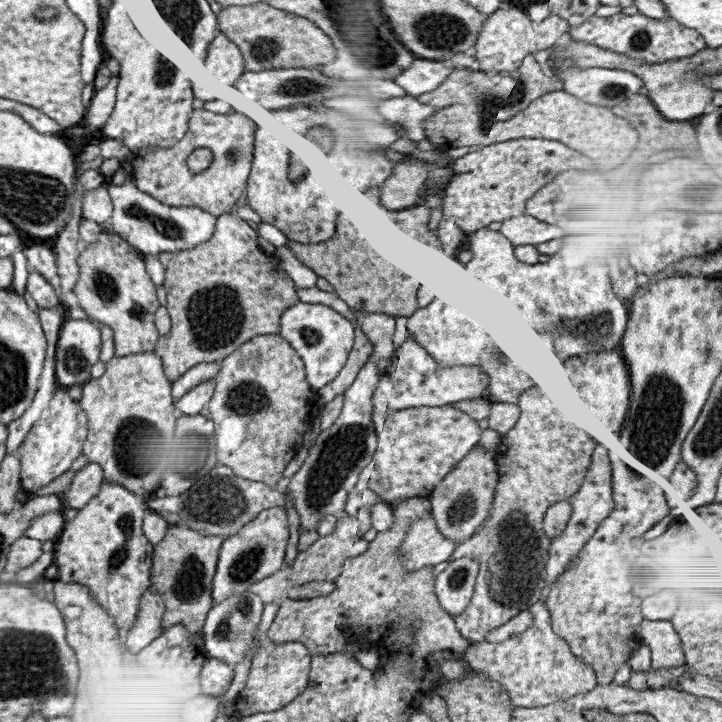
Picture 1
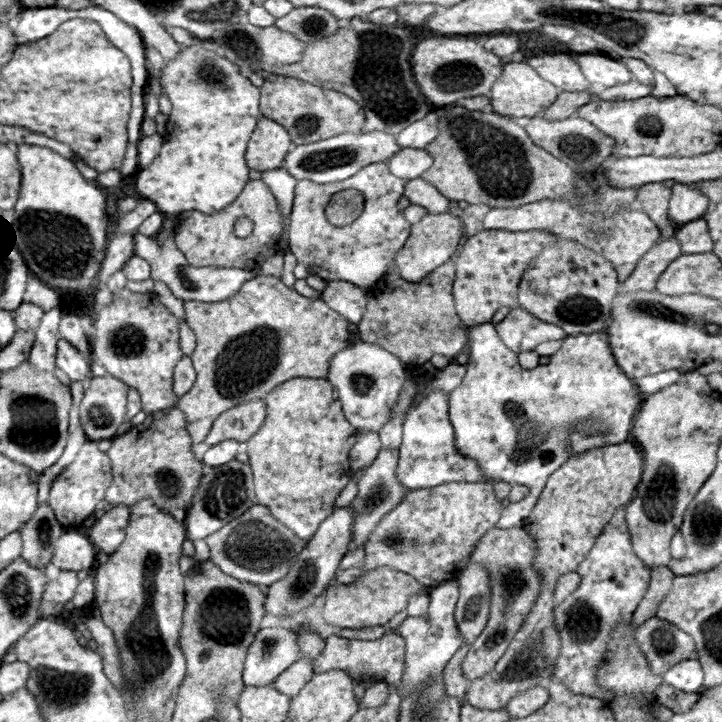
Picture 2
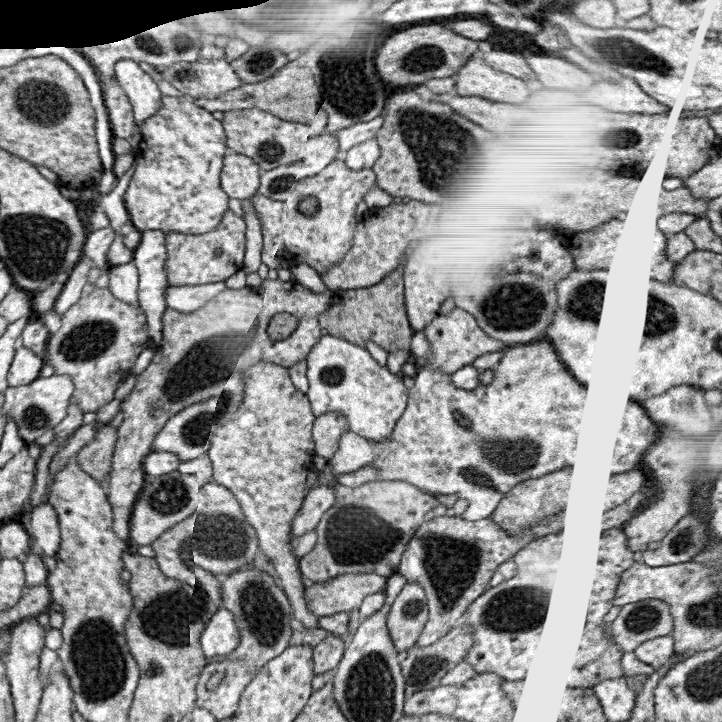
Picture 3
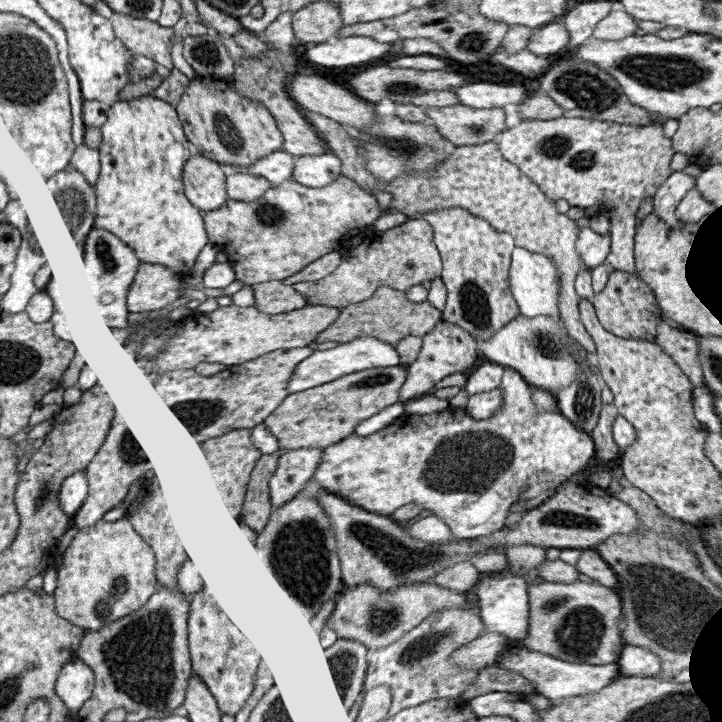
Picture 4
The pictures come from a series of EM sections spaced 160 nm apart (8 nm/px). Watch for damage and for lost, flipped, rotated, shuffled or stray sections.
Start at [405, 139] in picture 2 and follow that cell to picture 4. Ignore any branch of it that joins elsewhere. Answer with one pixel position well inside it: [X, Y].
[278, 167]

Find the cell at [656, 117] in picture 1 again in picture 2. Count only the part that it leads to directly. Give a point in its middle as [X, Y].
[652, 198]

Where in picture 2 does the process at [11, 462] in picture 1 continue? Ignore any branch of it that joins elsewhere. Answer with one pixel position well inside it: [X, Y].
[40, 536]

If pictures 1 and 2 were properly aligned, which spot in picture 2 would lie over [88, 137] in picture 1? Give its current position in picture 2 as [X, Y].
[134, 187]

